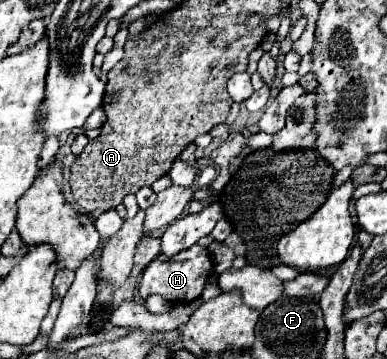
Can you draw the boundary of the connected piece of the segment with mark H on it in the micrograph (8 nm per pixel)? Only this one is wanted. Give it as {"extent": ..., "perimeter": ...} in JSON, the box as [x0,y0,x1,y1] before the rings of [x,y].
{"extent":[138,245,212,305],"perimeter":[[[192,245],[192,249],[180,251],[174,259],[162,259],[162,255],[152,259],[142,273],[138,291],[140,291],[142,299],[148,299],[150,295],[160,295],[174,305],[176,303],[190,303],[200,297],[210,273],[212,273],[212,259],[210,259],[206,247]]]}

